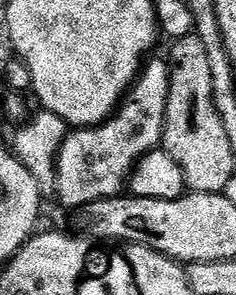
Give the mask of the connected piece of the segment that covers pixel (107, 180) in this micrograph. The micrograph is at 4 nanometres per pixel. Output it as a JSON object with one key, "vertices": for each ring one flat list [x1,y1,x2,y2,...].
{"vertices":[[153,56,144,63,116,114,99,126,74,129,57,157,57,198,69,212,97,200,116,198,126,193,133,169,151,151,162,145,169,96,169,63]]}

